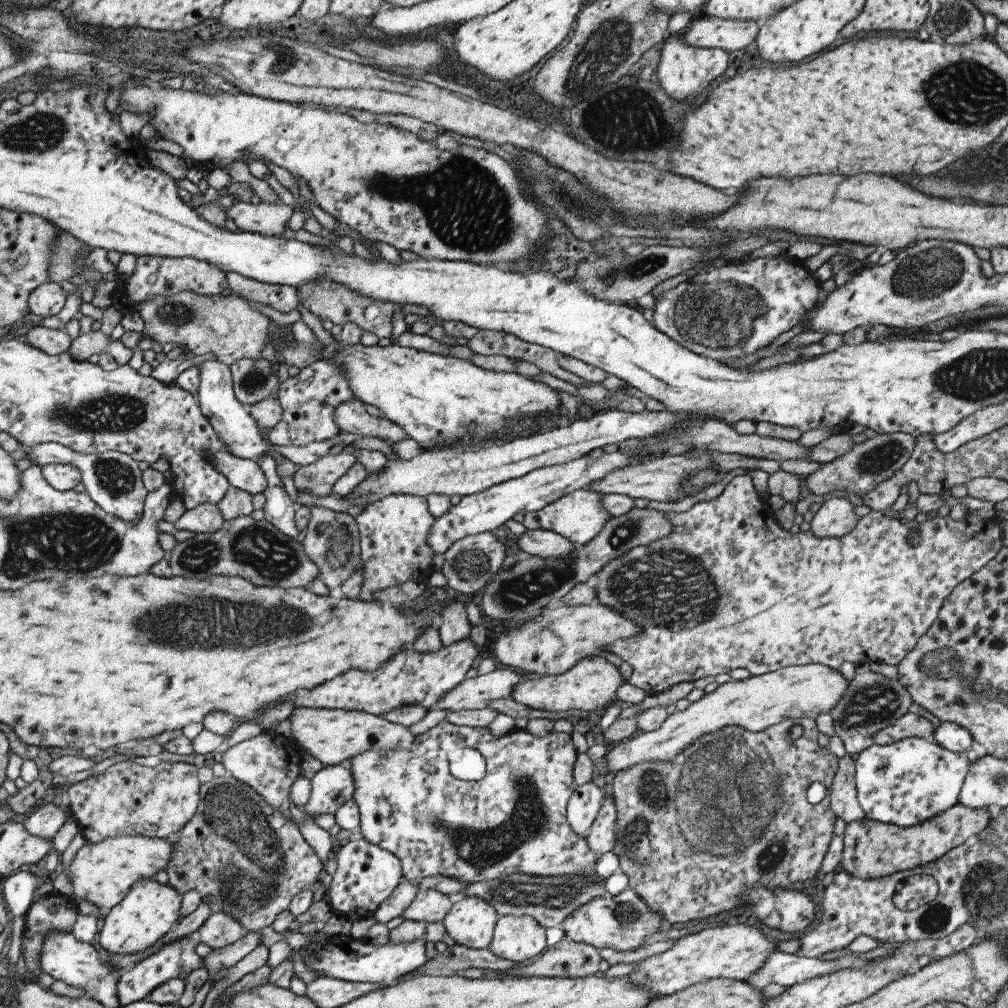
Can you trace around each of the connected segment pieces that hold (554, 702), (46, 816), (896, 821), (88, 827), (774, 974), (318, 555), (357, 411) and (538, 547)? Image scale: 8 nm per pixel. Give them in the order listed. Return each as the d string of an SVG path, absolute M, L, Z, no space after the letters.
M603 657L586 658L563 674L545 675L522 681L514 687L512 699L532 709L552 712L568 710L592 712L611 706L616 700L616 690L625 682L618 668L608 660Z
M53 803L40 806L34 814L21 819L24 830L42 840L54 840L55 835L66 822L66 810Z
M906 738L890 745L872 745L855 761L855 786L866 818L900 827L920 825L958 804L969 765L967 754L941 748L922 738Z
M130 758L124 762L112 764L102 774L91 776L70 787L65 794L72 817L78 823L78 830L87 843L98 844L106 838L120 836L144 836L154 839L166 839L170 834L183 830L186 824L198 811L201 801L201 781L198 778L198 769L192 764L184 762L160 762L158 766L140 766Z
M775 950L774 954L766 960L766 964L758 968L758 972L748 976L745 982L758 990L764 989L769 984L779 984L790 988L794 984L802 984L816 976L834 974L836 970L864 968L870 962L872 960L862 959L851 953L836 960L827 961L820 958L802 958L796 954L785 954L780 950Z
M322 506L310 510L310 524L305 529L301 543L306 556L318 566L318 577L331 591L343 584L362 566L361 535L356 520L346 512L334 512Z
M350 400L334 410L334 422L341 433L352 433L365 437L376 437L389 444L405 440L408 434L402 426L390 422L385 417L370 416L360 400Z
M526 530L518 537L518 548L533 557L562 558L570 556L576 545L556 532L546 530Z

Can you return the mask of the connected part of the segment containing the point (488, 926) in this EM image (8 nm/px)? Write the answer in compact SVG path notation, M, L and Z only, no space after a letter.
M464 895L454 899L443 924L456 944L472 949L489 949L498 918L492 904L478 896Z

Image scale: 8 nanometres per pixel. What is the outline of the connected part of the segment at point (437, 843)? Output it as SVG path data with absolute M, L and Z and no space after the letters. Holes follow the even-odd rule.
M444 720L438 726L428 730L425 734L416 736L412 748L409 750L368 750L362 755L350 760L350 771L354 778L353 802L358 806L360 814L360 828L364 839L371 844L394 854L402 864L403 876L409 882L418 881L430 876L444 876L454 878L460 882L476 883L486 880L496 880L513 874L526 874L532 877L556 877L556 876L582 876L590 878L592 882L600 882L600 877L596 873L596 856L590 852L585 838L574 834L570 830L570 824L566 820L567 804L578 784L573 776L573 769L577 760L577 753L570 734L551 731L546 736L532 736L526 729L514 728L504 736L496 738L488 727L468 727L457 726ZM446 748L472 748L478 750L480 754L486 756L486 770L483 778L478 781L464 781L456 779L450 773Z

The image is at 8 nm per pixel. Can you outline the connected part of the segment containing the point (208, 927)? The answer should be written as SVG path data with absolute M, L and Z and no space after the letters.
M216 912L202 924L196 938L198 942L206 944L213 949L230 946L248 934L232 914Z

